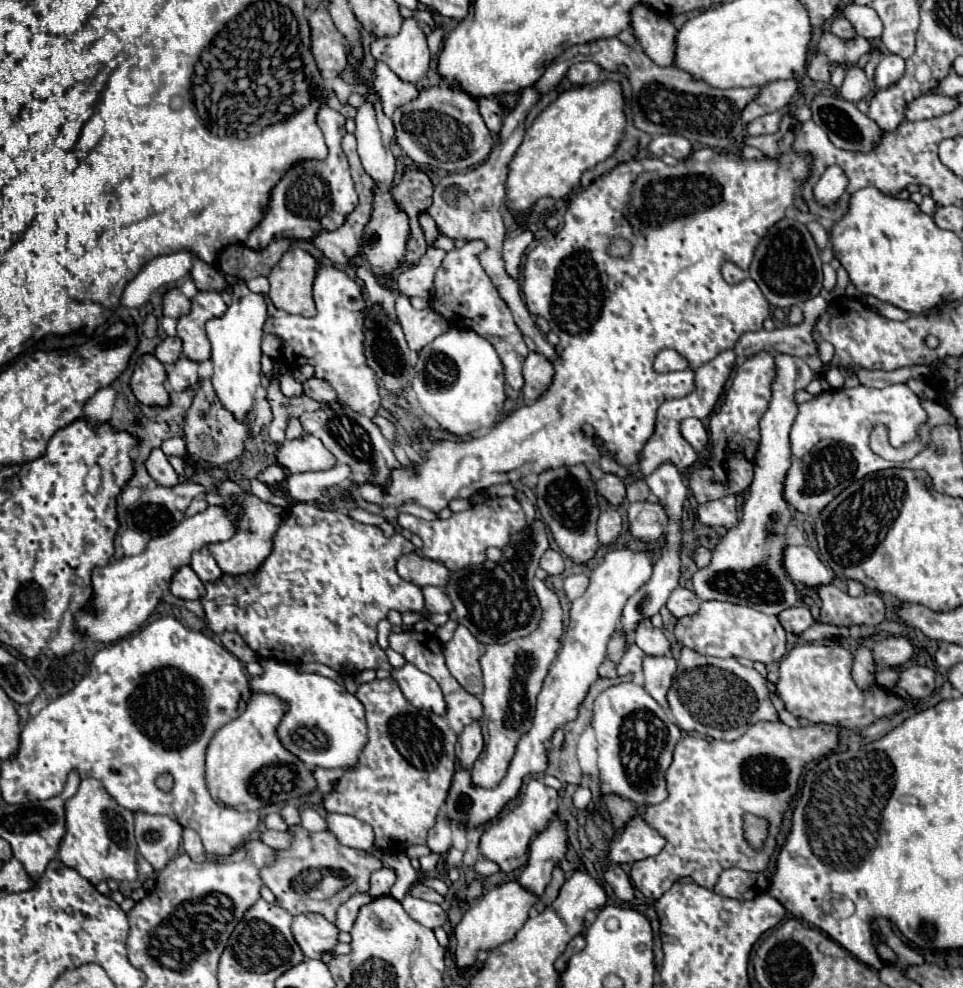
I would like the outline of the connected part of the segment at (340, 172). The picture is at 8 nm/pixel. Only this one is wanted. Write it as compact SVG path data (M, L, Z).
M325 102L317 112L317 126L325 134L329 154L325 160L303 160L285 172L285 176L271 190L269 204L263 210L263 220L251 230L247 246L253 250L265 248L275 236L307 238L311 240L319 230L335 230L357 206L357 192L349 174L347 156L341 148L345 132L345 116L329 108Z

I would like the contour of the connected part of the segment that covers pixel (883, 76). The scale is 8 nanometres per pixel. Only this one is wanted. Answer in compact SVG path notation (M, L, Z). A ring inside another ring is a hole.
M887 54L883 56L883 60L879 62L877 70L875 70L875 78L873 78L873 84L877 88L887 88L891 86L893 82L897 82L905 72L905 62L901 56L895 56L895 54Z

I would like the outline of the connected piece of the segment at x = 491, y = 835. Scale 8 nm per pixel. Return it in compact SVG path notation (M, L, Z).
M531 778L529 784L527 784L527 790L523 794L523 800L521 804L511 810L509 814L505 814L503 818L499 818L495 824L491 824L483 836L481 836L481 842L479 842L479 852L487 858L487 860L493 860L493 862L503 862L503 860L509 860L509 858L519 858L523 854L527 854L529 850L529 844L531 840L545 830L547 822L555 818L557 814L557 806L559 806L559 794L557 790L545 786L543 782Z

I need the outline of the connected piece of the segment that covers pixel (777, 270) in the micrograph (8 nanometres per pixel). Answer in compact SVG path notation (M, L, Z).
M791 218L779 220L757 246L749 268L749 276L759 284L765 298L779 308L789 308L793 304L801 306L807 298L817 296L823 284L823 272L819 248L805 224Z

